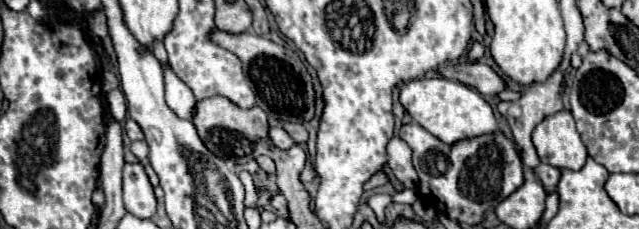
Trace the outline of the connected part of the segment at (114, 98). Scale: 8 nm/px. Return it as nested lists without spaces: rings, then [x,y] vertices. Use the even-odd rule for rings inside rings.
[[[111,90],[107,94],[107,100],[109,100],[109,110],[111,110],[111,116],[117,120],[117,122],[123,122],[125,120],[125,114],[127,114],[127,106],[125,106],[125,96],[121,90]]]

